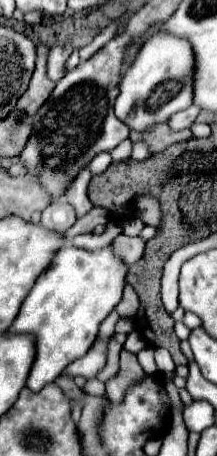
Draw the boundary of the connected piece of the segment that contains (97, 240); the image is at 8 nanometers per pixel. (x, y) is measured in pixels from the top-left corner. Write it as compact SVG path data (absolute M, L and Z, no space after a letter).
M112 222L112 230L106 230L104 234L82 234L74 238L74 246L84 248L84 250L100 250L104 246L108 246L118 234L122 234L122 224L120 222Z

